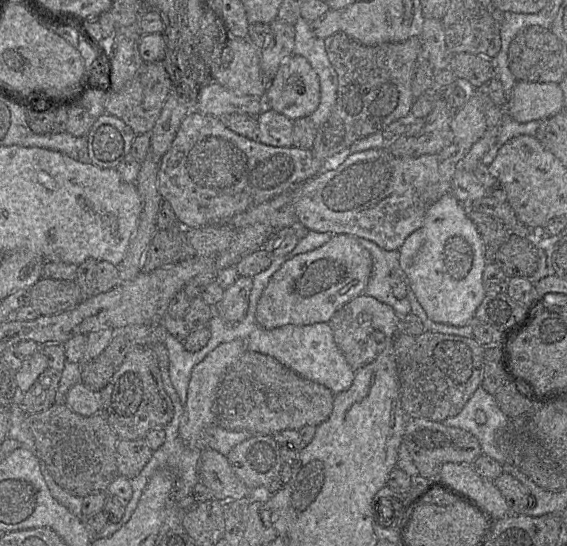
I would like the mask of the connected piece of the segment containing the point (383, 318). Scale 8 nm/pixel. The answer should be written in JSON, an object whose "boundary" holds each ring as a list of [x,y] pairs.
{"boundary":[[[361,294],[340,308],[328,323],[333,330],[337,347],[350,366],[358,370],[374,361],[387,346],[392,345],[399,333],[400,319],[390,306]]]}

